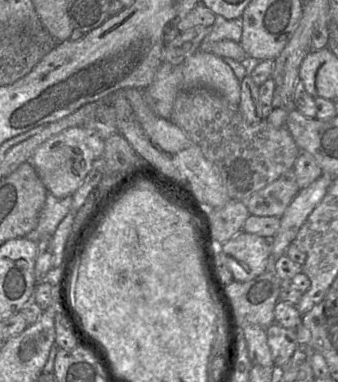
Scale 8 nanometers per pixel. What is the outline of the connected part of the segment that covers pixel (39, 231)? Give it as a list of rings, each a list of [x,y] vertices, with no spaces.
[[[47,191],[45,204],[39,214],[36,227],[25,237],[39,242],[43,235],[53,235],[57,226],[71,210],[72,196],[57,198]]]

